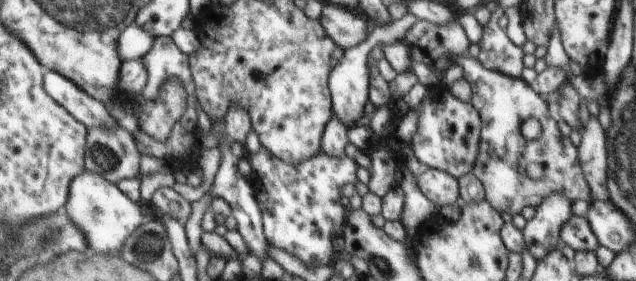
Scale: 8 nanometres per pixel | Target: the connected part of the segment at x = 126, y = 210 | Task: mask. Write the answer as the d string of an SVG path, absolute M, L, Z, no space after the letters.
M86 168L72 179L65 207L68 216L87 236L90 250L94 250L98 254L106 254L112 250L122 254L127 238L144 222L139 203L132 202L116 186L116 183L110 182L101 174L96 174Z

